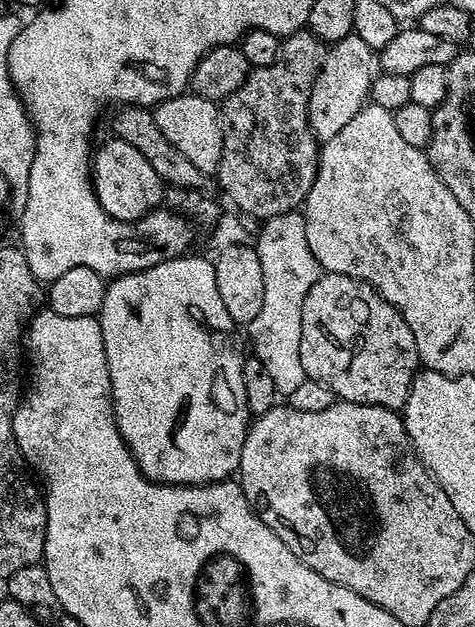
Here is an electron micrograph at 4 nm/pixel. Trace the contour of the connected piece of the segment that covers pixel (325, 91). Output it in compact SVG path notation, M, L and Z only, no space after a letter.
M351 35L333 42L326 50L326 58L320 67L320 75L312 83L308 119L310 129L319 142L332 139L350 122L356 111L367 104L370 95L370 84L376 76L376 51L364 43L363 39Z

